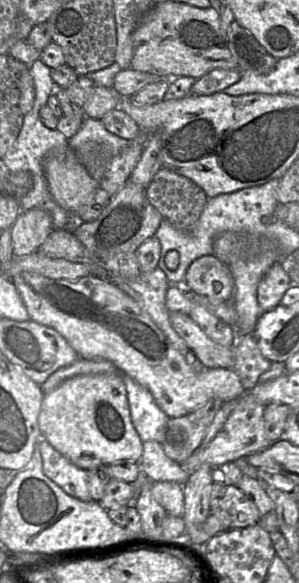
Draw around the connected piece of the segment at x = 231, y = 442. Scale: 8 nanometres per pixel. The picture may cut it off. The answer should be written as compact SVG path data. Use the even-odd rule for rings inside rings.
M244 392L240 397L222 430L201 452L201 464L208 464L213 468L221 467L241 457L264 450L272 444L267 438L264 426L266 406L257 402L251 394L245 394Z

